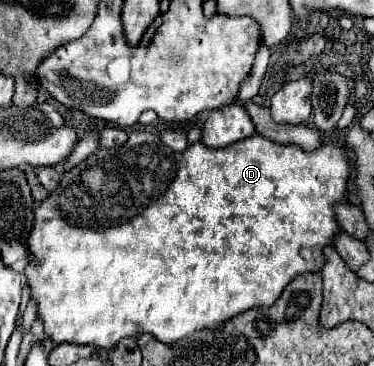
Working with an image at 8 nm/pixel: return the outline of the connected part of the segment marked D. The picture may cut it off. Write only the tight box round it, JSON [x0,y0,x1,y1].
[24,131,348,349]

